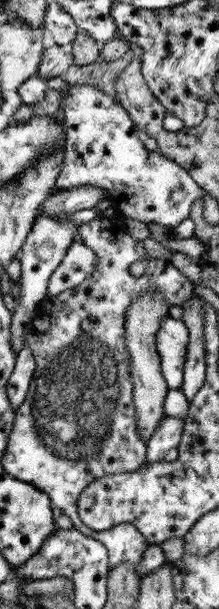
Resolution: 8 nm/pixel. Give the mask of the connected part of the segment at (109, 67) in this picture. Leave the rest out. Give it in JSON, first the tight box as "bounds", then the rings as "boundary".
{"bounds":[60,45,135,98],"boundary":[[[132,45],[130,49],[117,60],[97,60],[85,66],[71,65],[60,77],[69,85],[90,84],[100,91],[116,98],[114,80],[118,77],[135,57]]]}

